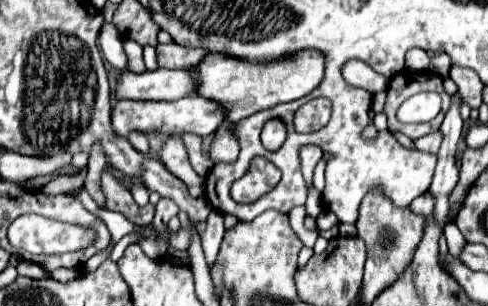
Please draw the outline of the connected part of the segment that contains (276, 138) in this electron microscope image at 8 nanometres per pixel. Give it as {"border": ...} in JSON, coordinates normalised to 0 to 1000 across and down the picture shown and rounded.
{"border":[[[549,392],[537,418],[537,471],[549,490],[570,490],[586,458],[586,405],[578,392]]]}

